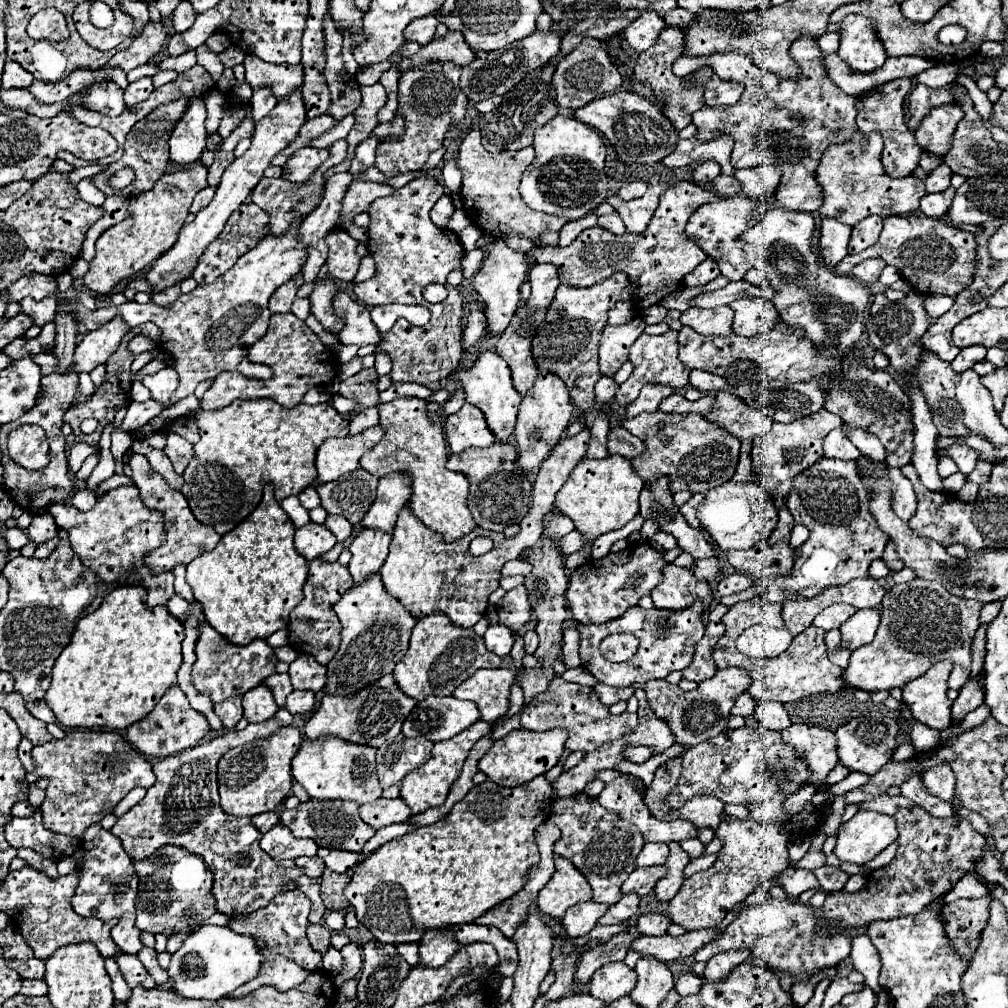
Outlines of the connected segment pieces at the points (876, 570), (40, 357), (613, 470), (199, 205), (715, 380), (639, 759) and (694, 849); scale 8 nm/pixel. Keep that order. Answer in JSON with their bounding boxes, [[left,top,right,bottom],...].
[[870,560,890,578],[34,354,58,376],[556,456,644,544],[190,186,216,214],[690,370,726,392],[624,746,654,764],[682,838,704,858]]

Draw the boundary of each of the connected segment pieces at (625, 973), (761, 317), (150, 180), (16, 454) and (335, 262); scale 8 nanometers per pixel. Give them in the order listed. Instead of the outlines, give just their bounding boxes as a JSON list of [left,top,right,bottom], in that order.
[[588,962,636,1004],[730,298,776,338],[94,96,190,198],[8,426,50,470],[326,228,360,282]]

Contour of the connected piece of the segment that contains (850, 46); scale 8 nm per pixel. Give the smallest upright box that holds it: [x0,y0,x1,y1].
[838,14,886,72]

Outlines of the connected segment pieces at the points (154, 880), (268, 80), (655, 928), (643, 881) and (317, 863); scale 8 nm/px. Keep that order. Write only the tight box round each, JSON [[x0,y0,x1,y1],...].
[[134,846,216,932],[244,56,304,101],[636,912,670,936],[622,866,666,896],[294,856,324,878]]

